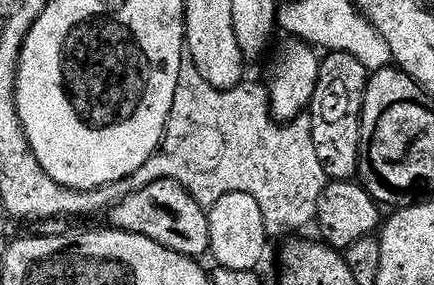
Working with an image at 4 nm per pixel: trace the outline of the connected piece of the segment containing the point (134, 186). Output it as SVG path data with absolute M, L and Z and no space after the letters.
M184 47L181 51L181 75L177 75L177 91L173 95L173 107L169 111L167 131L159 151L145 162L131 177L112 185L92 189L86 194L87 201L95 209L110 210L115 202L125 199L138 189L149 187L154 181L178 181L197 199L197 203L210 207L230 193L253 195L261 207L268 238L286 238L298 234L307 224L319 216L319 200L329 183L321 159L317 159L317 147L313 147L313 131L310 116L302 115L290 123L280 123L271 114L268 86L251 85L247 89L247 101L231 101L230 92L213 87L201 79L193 55Z

